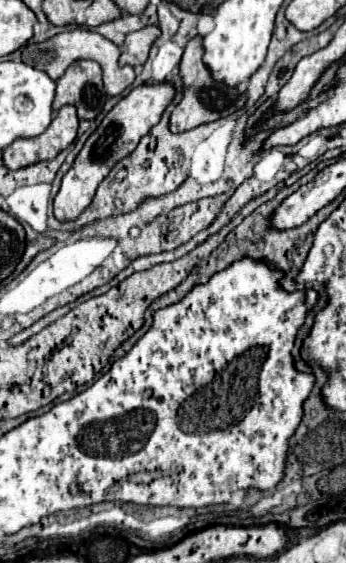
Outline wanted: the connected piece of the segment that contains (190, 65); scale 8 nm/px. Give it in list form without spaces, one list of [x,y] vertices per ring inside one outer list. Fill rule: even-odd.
[[[194,36],[188,44],[186,44],[186,50],[184,50],[184,56],[182,56],[182,62],[180,62],[180,76],[184,80],[184,98],[182,102],[174,108],[172,116],[170,116],[170,130],[172,132],[186,132],[186,130],[192,130],[200,124],[206,124],[206,122],[214,122],[222,116],[228,116],[230,110],[236,112],[236,110],[242,110],[246,106],[246,96],[240,94],[236,88],[228,88],[226,84],[216,84],[216,80],[212,78],[208,66],[204,66],[204,60],[202,60],[202,36]]]

